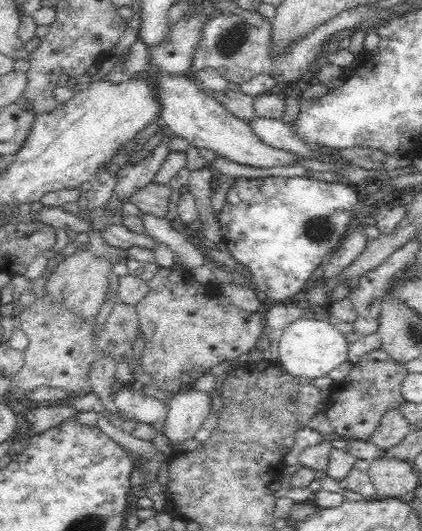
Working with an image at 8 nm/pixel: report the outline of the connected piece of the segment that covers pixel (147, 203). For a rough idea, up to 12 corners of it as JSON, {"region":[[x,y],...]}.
{"region":[[152,181],[129,197],[146,215],[166,219],[170,184]]}

